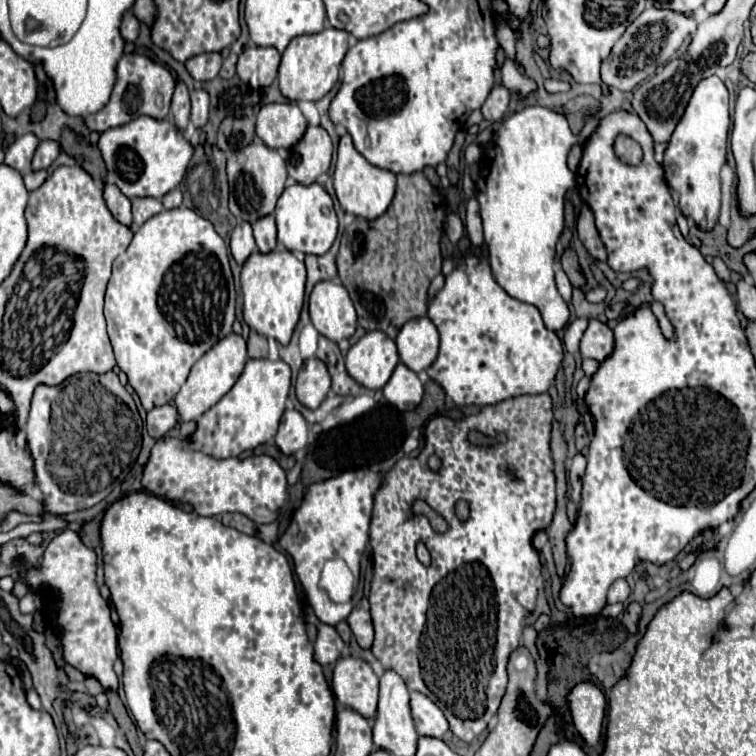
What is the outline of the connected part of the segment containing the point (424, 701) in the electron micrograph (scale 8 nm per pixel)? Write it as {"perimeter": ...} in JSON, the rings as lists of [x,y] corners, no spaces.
{"perimeter":[[[412,691],[410,709],[412,709],[412,719],[414,719],[414,725],[420,737],[442,739],[442,735],[448,731],[448,721],[444,713],[426,695]]]}

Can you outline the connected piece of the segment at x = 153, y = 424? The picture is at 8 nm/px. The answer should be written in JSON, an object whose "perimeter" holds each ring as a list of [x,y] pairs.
{"perimeter":[[[174,405],[156,407],[148,411],[148,417],[146,417],[146,429],[154,439],[162,439],[170,429],[174,429],[176,423],[178,423],[178,411]]]}

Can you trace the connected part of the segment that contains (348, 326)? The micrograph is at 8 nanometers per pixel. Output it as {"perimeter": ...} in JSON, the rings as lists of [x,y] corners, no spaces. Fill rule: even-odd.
{"perimeter":[[[318,283],[310,295],[312,325],[330,341],[350,339],[356,331],[354,303],[342,283]]]}

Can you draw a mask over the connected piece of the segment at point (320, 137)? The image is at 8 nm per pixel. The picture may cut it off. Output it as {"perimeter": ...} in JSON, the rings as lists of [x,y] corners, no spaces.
{"perimeter":[[[308,127],[304,137],[290,149],[288,175],[296,183],[316,183],[316,179],[330,169],[333,143],[322,127]]]}

